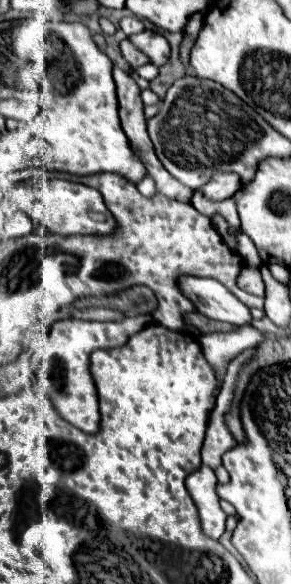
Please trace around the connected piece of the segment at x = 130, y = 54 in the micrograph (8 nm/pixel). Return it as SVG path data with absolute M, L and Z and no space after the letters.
M122 40L122 42L120 42L120 50L122 50L124 60L126 60L132 68L140 68L142 64L148 62L148 58L146 58L140 50L136 50L136 48L130 44L130 40Z

